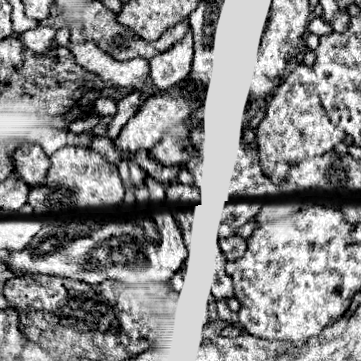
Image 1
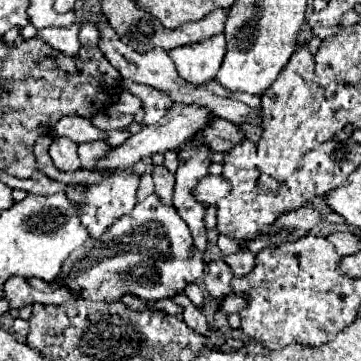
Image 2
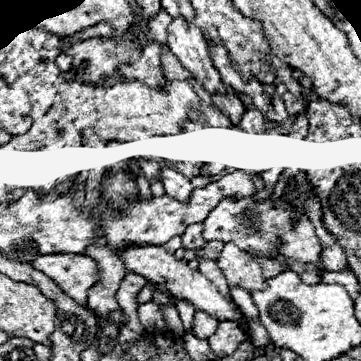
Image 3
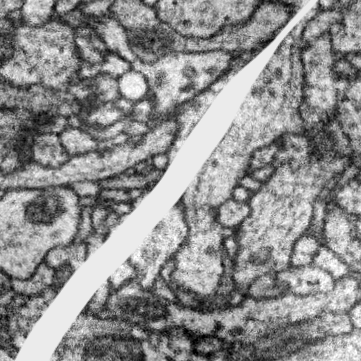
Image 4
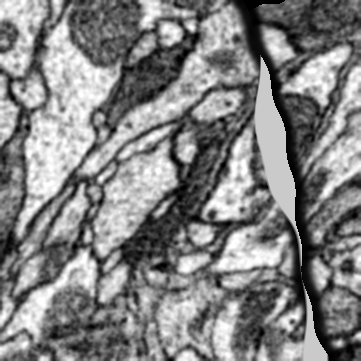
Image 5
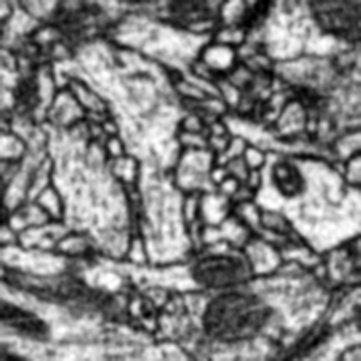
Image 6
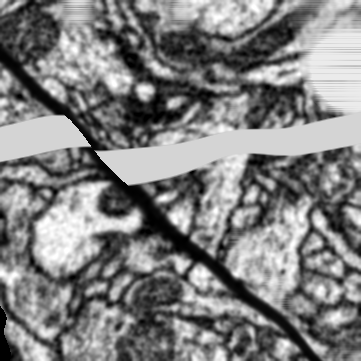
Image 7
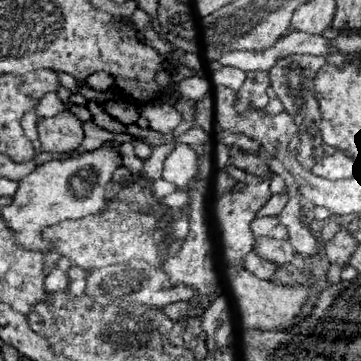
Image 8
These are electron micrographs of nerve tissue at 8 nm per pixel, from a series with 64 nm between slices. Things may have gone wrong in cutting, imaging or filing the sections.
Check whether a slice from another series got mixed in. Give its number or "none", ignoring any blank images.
5

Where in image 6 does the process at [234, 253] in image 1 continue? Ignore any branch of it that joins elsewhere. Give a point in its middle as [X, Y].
[76, 245]

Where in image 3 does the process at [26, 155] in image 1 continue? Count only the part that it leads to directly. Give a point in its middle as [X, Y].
[225, 340]

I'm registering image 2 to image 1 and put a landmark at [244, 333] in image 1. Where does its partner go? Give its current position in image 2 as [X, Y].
[243, 348]

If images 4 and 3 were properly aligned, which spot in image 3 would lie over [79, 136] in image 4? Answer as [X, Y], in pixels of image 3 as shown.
[194, 329]

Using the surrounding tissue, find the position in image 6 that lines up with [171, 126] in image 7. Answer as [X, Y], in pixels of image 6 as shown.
[193, 89]

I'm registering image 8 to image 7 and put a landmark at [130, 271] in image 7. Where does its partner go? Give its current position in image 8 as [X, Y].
[97, 259]

